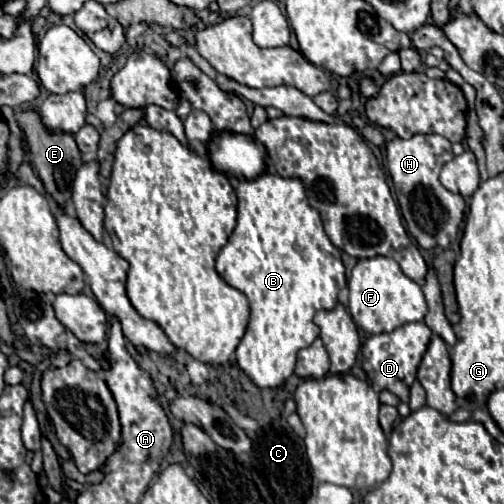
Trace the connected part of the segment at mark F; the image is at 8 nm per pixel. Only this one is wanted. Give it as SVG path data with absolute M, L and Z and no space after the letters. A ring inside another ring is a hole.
M376 256L376 258L358 260L348 282L348 290L350 290L348 310L356 326L368 334L392 332L408 322L422 322L424 316L428 314L428 306L420 286L414 280L410 280L402 272L398 262L392 258Z

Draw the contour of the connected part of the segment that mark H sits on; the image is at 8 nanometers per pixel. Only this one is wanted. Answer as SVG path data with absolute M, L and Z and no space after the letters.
M416 134L410 140L395 137L387 142L384 140L384 144L386 168L400 202L402 216L408 224L408 232L424 250L448 248L450 242L458 236L466 208L464 198L446 190L438 180L442 166L454 158L450 142L436 134Z

